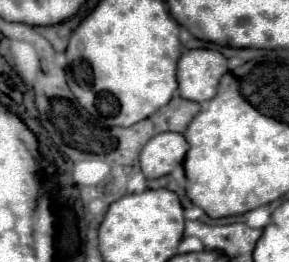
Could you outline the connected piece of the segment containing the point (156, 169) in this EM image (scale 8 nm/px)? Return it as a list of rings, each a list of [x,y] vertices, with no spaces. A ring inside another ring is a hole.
[[[160,133],[152,137],[140,153],[140,165],[146,179],[156,179],[162,175],[172,173],[182,161],[188,151],[188,143],[180,133]]]

